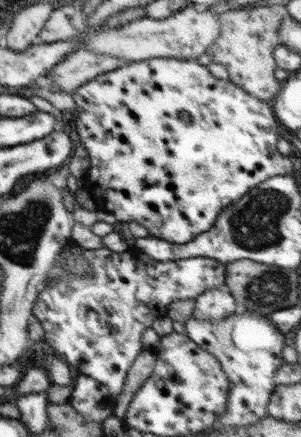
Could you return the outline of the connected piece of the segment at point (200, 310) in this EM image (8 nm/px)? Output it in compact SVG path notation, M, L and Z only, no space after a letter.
M224 283L220 288L206 290L195 299L194 313L206 320L224 320L228 314L234 313L236 305L234 296Z

